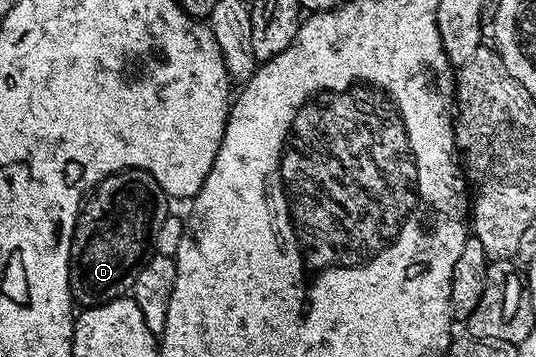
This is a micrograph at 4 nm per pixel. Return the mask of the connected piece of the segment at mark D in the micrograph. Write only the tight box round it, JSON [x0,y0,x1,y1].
[68,169,170,306]

